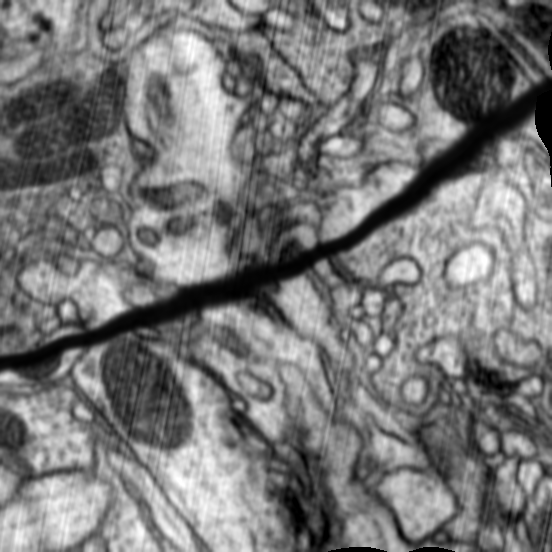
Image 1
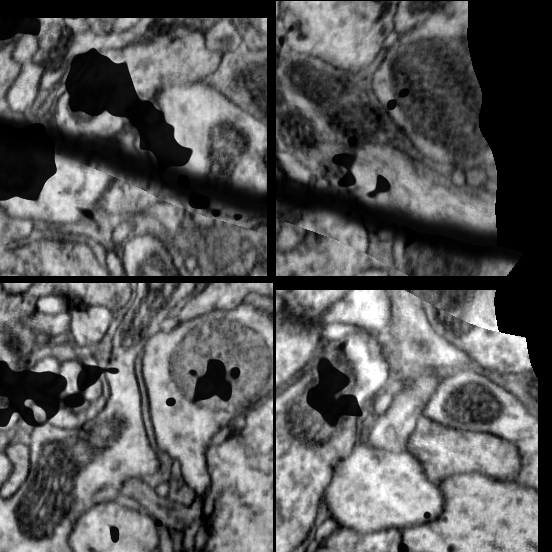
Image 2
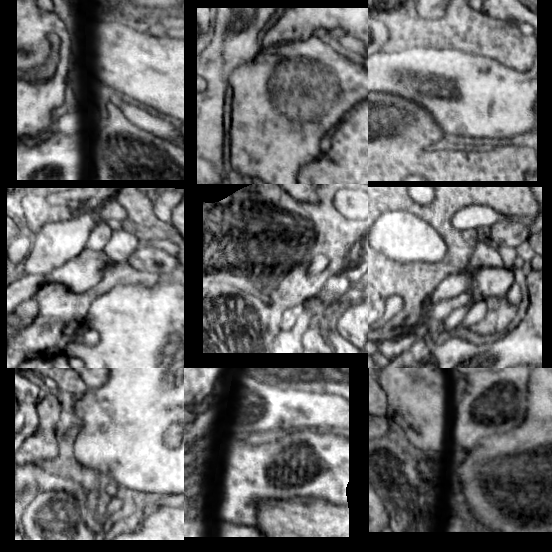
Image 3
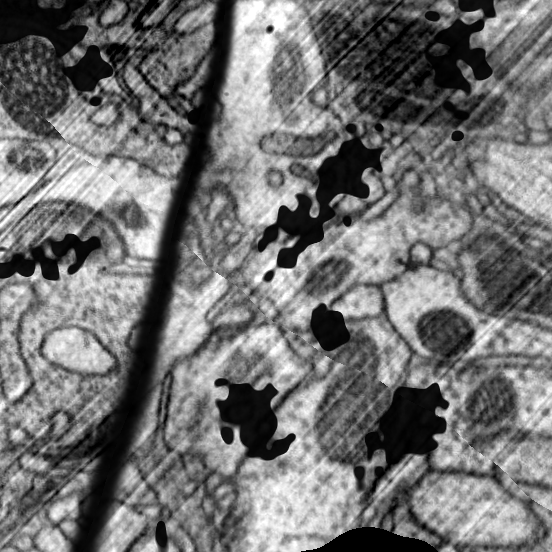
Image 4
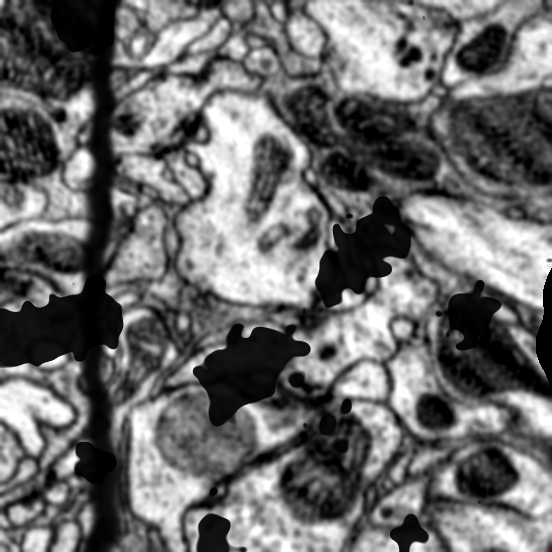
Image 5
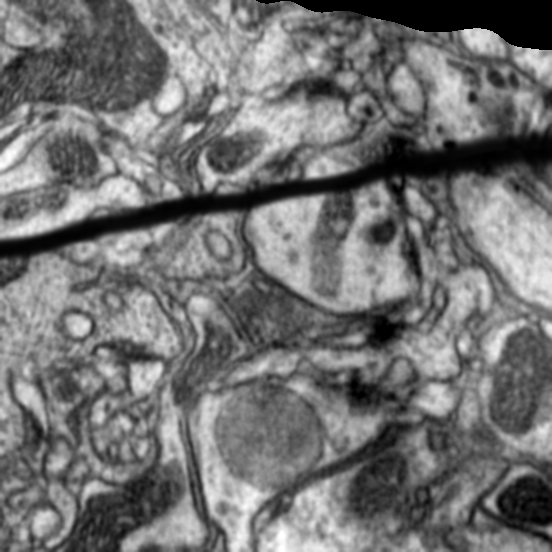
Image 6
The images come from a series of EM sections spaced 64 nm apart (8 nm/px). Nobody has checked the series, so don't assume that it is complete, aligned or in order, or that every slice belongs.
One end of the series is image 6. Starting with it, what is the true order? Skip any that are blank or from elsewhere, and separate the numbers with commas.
6, 2, 5, 3, 4, 1

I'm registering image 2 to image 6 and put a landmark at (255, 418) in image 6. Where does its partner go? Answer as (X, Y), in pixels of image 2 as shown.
(200, 352)

